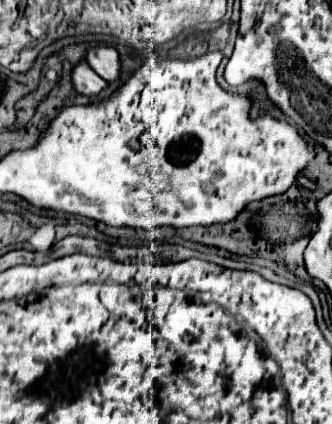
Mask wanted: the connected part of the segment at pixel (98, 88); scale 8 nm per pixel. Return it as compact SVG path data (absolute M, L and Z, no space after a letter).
M79 63L73 69L73 85L79 93L87 97L99 97L107 89L107 81L103 81L87 63Z

